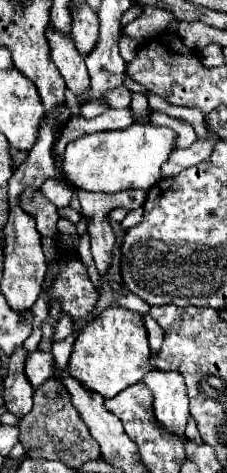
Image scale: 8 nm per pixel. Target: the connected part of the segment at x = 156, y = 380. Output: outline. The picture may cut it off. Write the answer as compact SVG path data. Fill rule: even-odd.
M154 368L142 380L154 394L154 412L156 420L168 430L178 436L184 434L188 422L188 402L186 396L186 382L182 380L180 372L154 372Z

